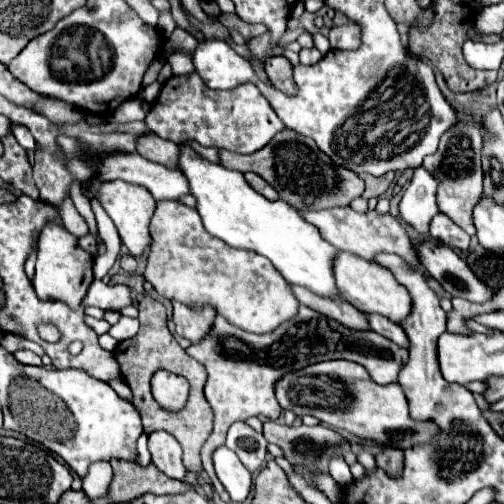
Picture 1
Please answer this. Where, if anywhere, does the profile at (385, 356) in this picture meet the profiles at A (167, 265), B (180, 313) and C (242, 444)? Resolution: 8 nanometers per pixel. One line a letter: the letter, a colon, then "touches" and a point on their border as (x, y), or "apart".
A: touches (253, 332)
B: touches (208, 333)
C: touches (229, 428)

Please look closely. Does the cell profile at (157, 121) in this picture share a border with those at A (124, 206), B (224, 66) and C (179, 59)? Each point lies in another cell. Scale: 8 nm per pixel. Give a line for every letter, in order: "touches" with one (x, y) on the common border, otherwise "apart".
A: apart
B: touches (216, 89)
C: touches (184, 74)

